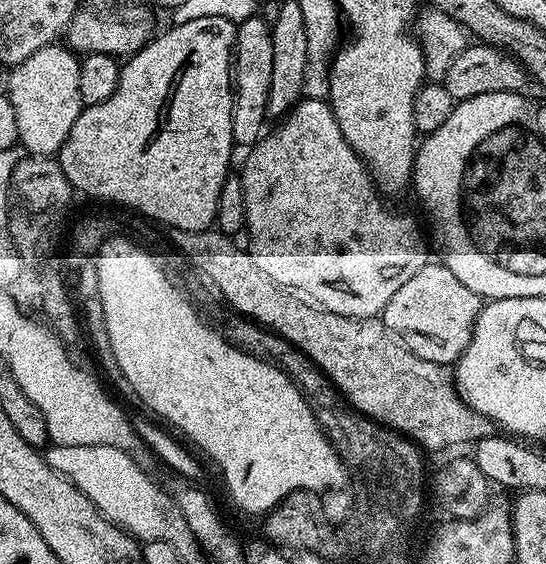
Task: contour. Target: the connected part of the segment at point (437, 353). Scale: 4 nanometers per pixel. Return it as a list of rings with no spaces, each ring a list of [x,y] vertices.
[[[428,262],[389,298],[385,310],[381,313],[383,325],[417,358],[425,358],[429,362],[454,365],[459,355],[469,346],[473,326],[483,309],[485,301],[482,296],[473,294],[465,282],[461,282],[441,262]]]

